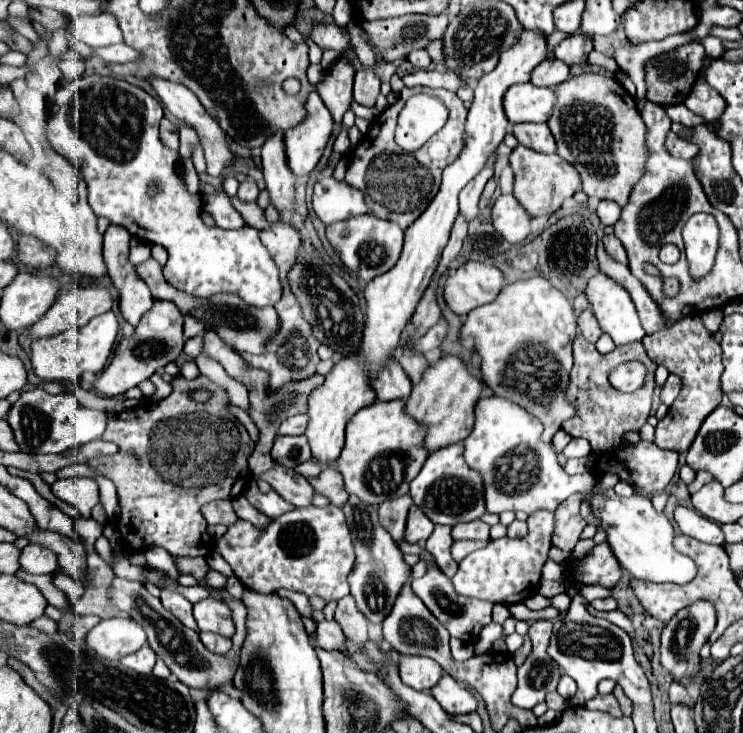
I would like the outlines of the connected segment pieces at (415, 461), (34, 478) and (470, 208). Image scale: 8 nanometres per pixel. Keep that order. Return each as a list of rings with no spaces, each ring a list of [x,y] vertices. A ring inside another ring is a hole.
[[[375,401],[359,409],[347,423],[347,441],[339,455],[337,469],[345,477],[345,489],[359,499],[379,505],[387,499],[409,493],[409,483],[421,471],[429,451],[425,449],[427,427],[407,415],[405,401]]]
[[[9,467],[7,471],[9,471],[11,475],[17,475],[17,477],[23,477],[23,479],[29,479],[29,481],[33,483],[33,487],[37,487],[37,493],[43,495],[47,501],[51,499],[51,503],[55,505],[55,495],[53,495],[51,487],[41,479],[41,475],[35,475],[35,473],[29,473],[29,471],[19,471],[19,469],[15,469],[15,467]]]
[[[495,155],[489,157],[487,161],[489,165],[485,165],[485,169],[481,171],[481,175],[477,175],[461,193],[459,193],[459,211],[461,215],[465,215],[465,221],[473,221],[479,215],[479,197],[481,191],[485,187],[485,183],[493,177],[493,165],[495,165]]]

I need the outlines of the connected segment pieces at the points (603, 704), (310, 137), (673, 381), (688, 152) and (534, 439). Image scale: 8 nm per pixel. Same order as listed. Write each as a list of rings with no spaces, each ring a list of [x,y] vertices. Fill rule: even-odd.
[[[609,693],[609,695],[595,695],[593,699],[589,699],[589,701],[585,703],[585,707],[587,707],[587,709],[605,711],[605,713],[609,713],[609,715],[613,715],[613,717],[621,717],[621,715],[623,715],[621,709],[619,709],[619,701],[615,699],[613,693]]]
[[[317,93],[309,95],[305,109],[307,119],[285,131],[287,165],[297,177],[305,177],[317,167],[333,129],[331,113]]]
[[[669,375],[667,383],[663,385],[663,391],[661,391],[661,401],[663,401],[667,407],[671,407],[673,401],[677,399],[679,391],[681,391],[681,379],[675,377],[675,375]]]
[[[673,131],[667,135],[667,141],[665,141],[667,149],[671,155],[675,157],[683,157],[683,159],[693,159],[697,155],[697,145],[695,143],[689,143],[689,141],[683,141],[681,137],[677,137]]]
[[[503,397],[479,399],[475,407],[475,429],[463,441],[465,461],[471,469],[479,471],[485,481],[485,503],[489,513],[525,511],[527,515],[537,509],[555,511],[561,501],[573,493],[589,493],[595,487],[591,473],[567,475],[557,461],[555,449],[541,441],[543,425],[523,407]]]

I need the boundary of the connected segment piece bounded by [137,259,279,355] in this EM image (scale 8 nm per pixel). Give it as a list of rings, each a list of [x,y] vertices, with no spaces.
[[[149,259],[139,265],[137,273],[147,283],[155,299],[173,301],[183,315],[191,315],[197,321],[205,323],[205,329],[213,329],[223,339],[223,343],[227,343],[237,353],[259,355],[265,351],[265,345],[279,333],[279,317],[273,307],[247,307],[247,303],[243,303],[243,299],[239,299],[237,295],[213,295],[211,299],[187,295],[185,291],[179,291],[167,283],[163,267],[155,259]]]

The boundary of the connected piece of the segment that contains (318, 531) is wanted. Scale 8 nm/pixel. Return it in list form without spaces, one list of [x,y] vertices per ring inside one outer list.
[[[305,507],[305,509],[293,509],[289,513],[283,513],[281,517],[273,519],[267,527],[255,527],[247,521],[237,521],[229,527],[229,531],[217,541],[217,551],[223,555],[223,559],[231,565],[233,573],[239,577],[239,581],[257,593],[277,593],[279,589],[297,591],[307,597],[317,595],[321,599],[339,601],[341,597],[349,595],[349,583],[347,575],[355,563],[355,551],[351,543],[351,533],[345,523],[345,515],[339,507]]]

